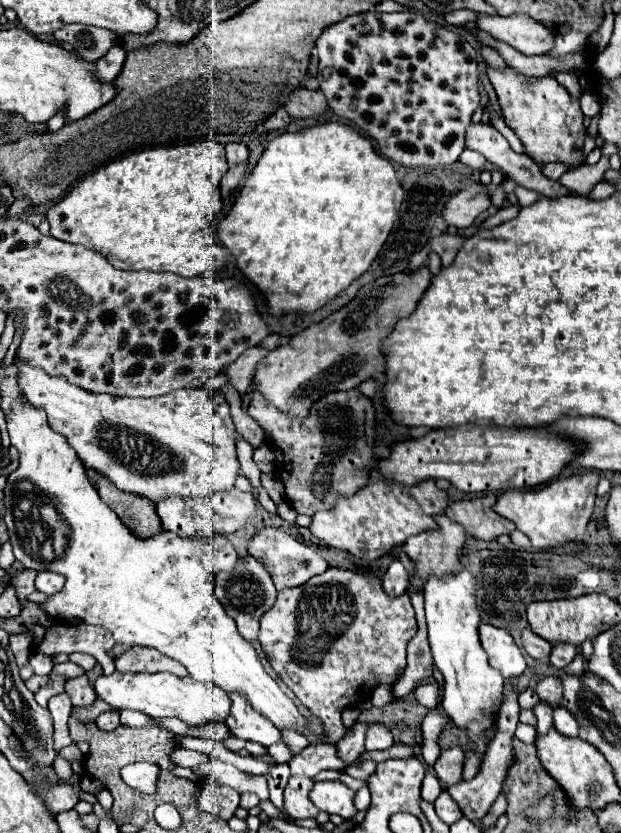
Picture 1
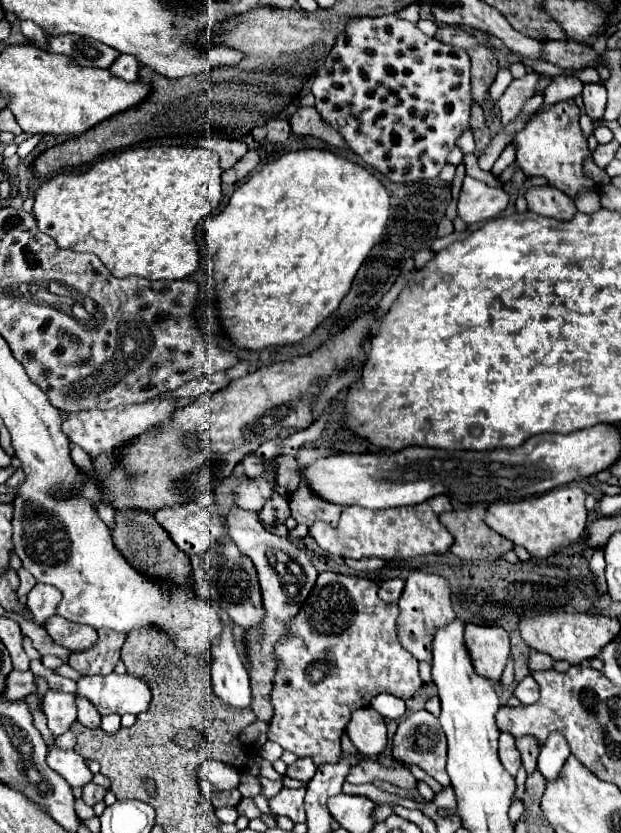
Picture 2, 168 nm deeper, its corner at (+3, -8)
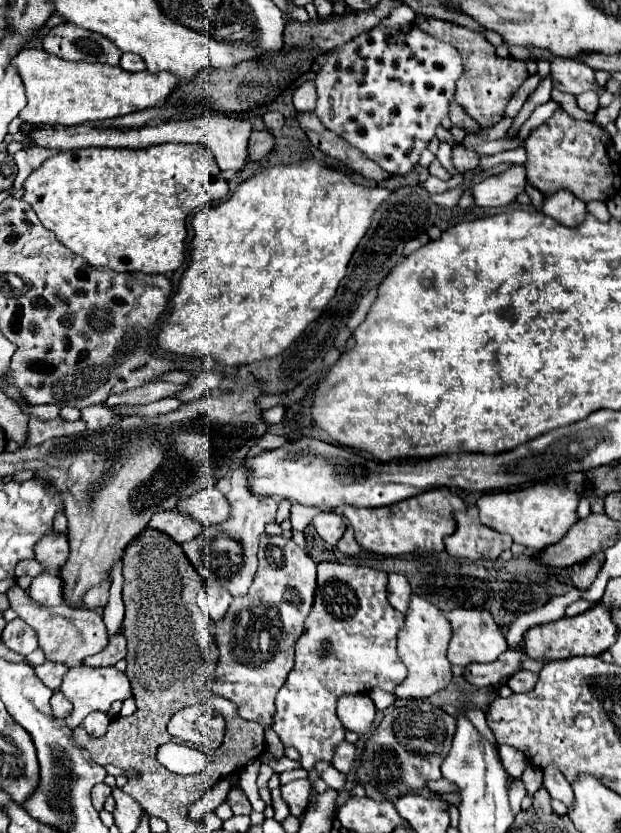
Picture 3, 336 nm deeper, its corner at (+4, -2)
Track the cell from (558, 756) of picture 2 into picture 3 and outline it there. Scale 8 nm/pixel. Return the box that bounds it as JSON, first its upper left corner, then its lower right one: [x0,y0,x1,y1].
[544,766,574,808]

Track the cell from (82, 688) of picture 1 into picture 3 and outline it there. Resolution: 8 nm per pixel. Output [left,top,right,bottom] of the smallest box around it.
[80,712,110,738]

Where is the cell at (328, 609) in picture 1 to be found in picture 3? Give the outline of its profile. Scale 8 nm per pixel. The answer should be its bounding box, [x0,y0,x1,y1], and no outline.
[272,562,406,805]

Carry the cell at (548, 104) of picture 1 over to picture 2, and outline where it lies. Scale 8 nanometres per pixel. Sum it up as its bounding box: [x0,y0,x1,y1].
[513,100,597,198]

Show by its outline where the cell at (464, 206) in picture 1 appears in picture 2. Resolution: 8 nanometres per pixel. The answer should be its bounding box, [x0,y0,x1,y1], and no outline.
[457,176,509,224]

